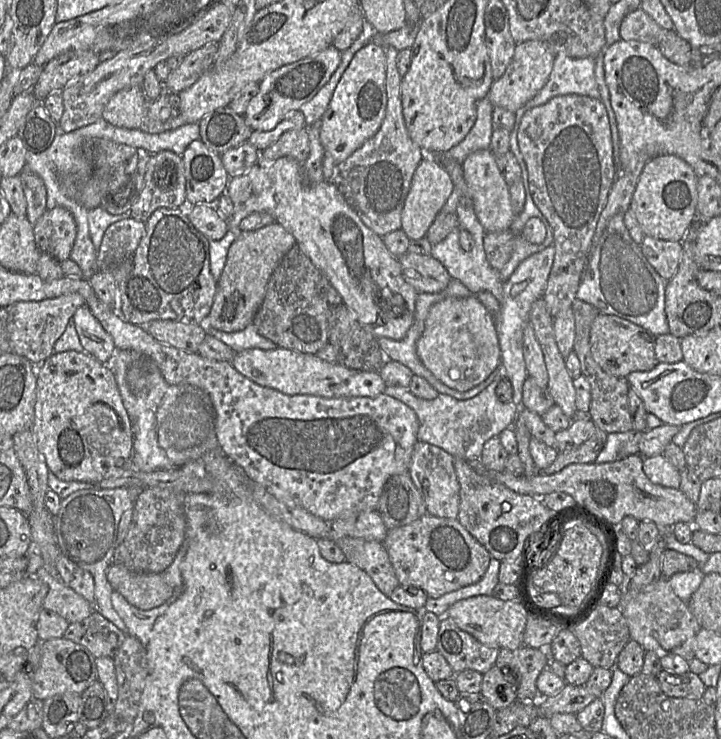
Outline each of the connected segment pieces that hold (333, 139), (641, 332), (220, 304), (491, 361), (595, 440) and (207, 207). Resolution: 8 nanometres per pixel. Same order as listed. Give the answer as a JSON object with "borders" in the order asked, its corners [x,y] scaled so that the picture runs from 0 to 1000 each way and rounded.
{"borders":[[[[512,58],[490,76],[445,161],[444,191],[465,223],[479,218],[523,180],[535,145],[535,68],[523,58]]],[[[831,425],[818,448],[824,487],[843,506],[870,510],[879,502],[900,502],[914,493],[908,482],[908,457],[889,441],[852,426]]],[[[383,300],[356,311],[336,314],[318,334],[309,368],[301,380],[288,426],[290,441],[307,449],[329,449],[350,438],[379,367],[409,332],[408,319]]],[[[660,401],[620,402],[603,410],[587,440],[587,448],[576,463],[577,479],[616,521],[646,530],[692,498],[695,474],[687,432]]],[[[828,581],[825,586],[796,609],[775,613],[770,624],[760,632],[750,635],[755,641],[768,641],[792,628],[824,627],[836,609],[842,597],[842,586]]],[[[293,276],[269,277],[261,295],[288,325],[305,325],[316,314],[315,298]]]]}

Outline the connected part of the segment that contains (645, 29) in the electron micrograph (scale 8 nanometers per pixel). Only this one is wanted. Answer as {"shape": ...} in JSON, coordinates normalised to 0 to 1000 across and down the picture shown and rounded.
{"shape":[[[888,11],[870,19],[859,38],[863,54],[885,55],[908,62],[925,43],[926,41],[917,38]]]}

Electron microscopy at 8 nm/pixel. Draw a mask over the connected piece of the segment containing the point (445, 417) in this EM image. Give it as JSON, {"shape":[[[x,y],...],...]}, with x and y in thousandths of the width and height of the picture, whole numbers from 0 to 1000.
{"shape":[[[693,507],[687,510],[670,529],[656,539],[635,541],[620,533],[609,533],[599,541],[577,537],[566,524],[537,522],[531,533],[555,541],[570,552],[580,567],[580,597],[603,602],[626,614],[630,620],[664,622],[671,601],[703,579],[712,578],[720,555],[718,547],[693,543],[688,535],[688,522]]]}

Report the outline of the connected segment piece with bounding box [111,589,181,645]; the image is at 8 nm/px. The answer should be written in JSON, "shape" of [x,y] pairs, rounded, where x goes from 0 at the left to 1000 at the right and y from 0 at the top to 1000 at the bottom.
{"shape":[[[245,797],[236,811],[219,821],[198,825],[180,817],[165,801],[157,800],[154,816],[160,827],[173,844],[173,857],[191,863],[202,873],[216,838],[225,832],[251,804],[251,797]]]}

